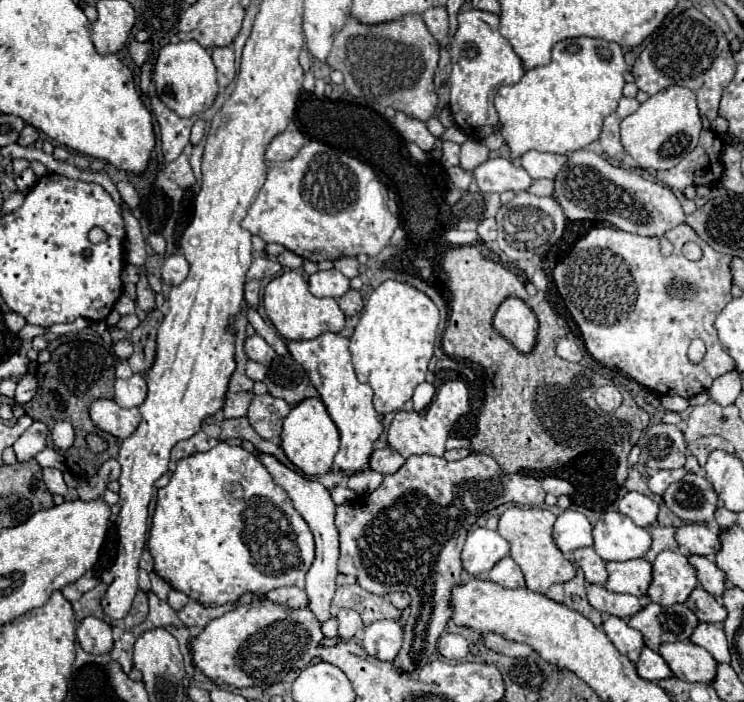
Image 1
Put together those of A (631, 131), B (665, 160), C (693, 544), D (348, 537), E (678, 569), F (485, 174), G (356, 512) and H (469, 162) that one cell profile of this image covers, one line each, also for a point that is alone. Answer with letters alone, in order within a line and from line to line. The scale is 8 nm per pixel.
A B
C
D G
E
F
H

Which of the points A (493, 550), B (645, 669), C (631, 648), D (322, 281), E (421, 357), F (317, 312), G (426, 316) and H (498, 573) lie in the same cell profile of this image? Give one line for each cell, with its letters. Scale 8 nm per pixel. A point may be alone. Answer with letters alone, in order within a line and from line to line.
A
B
C
D
E G
F
H

